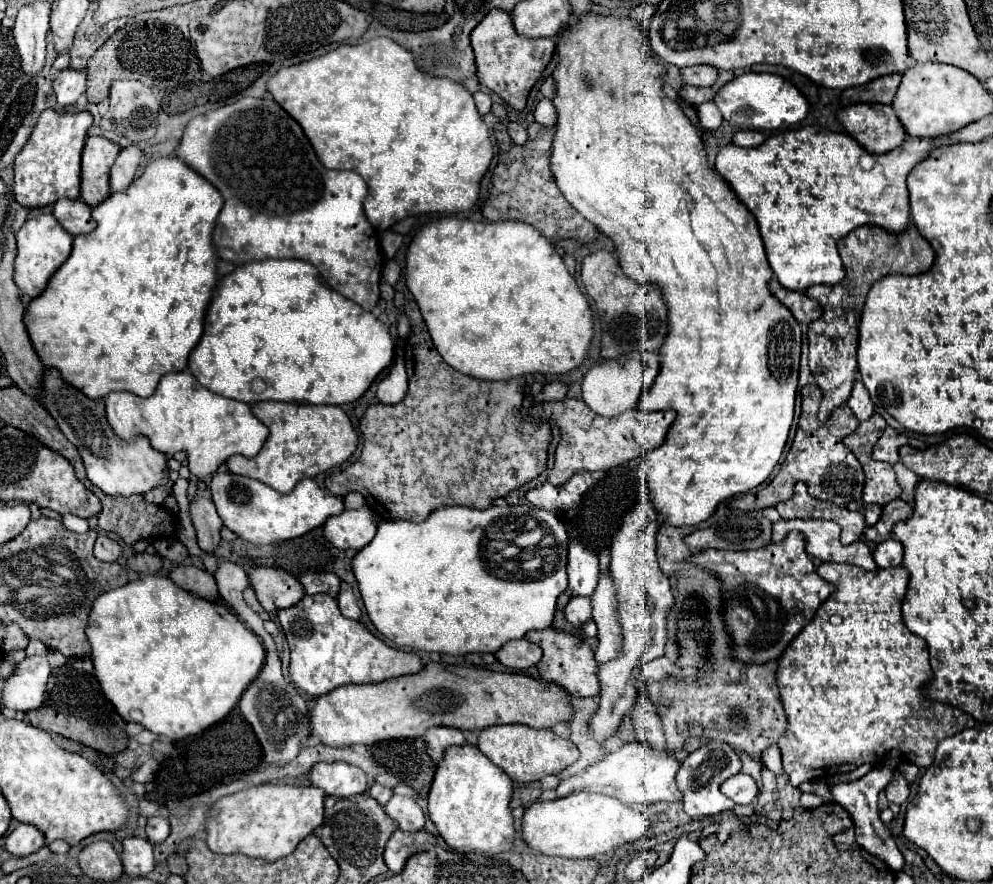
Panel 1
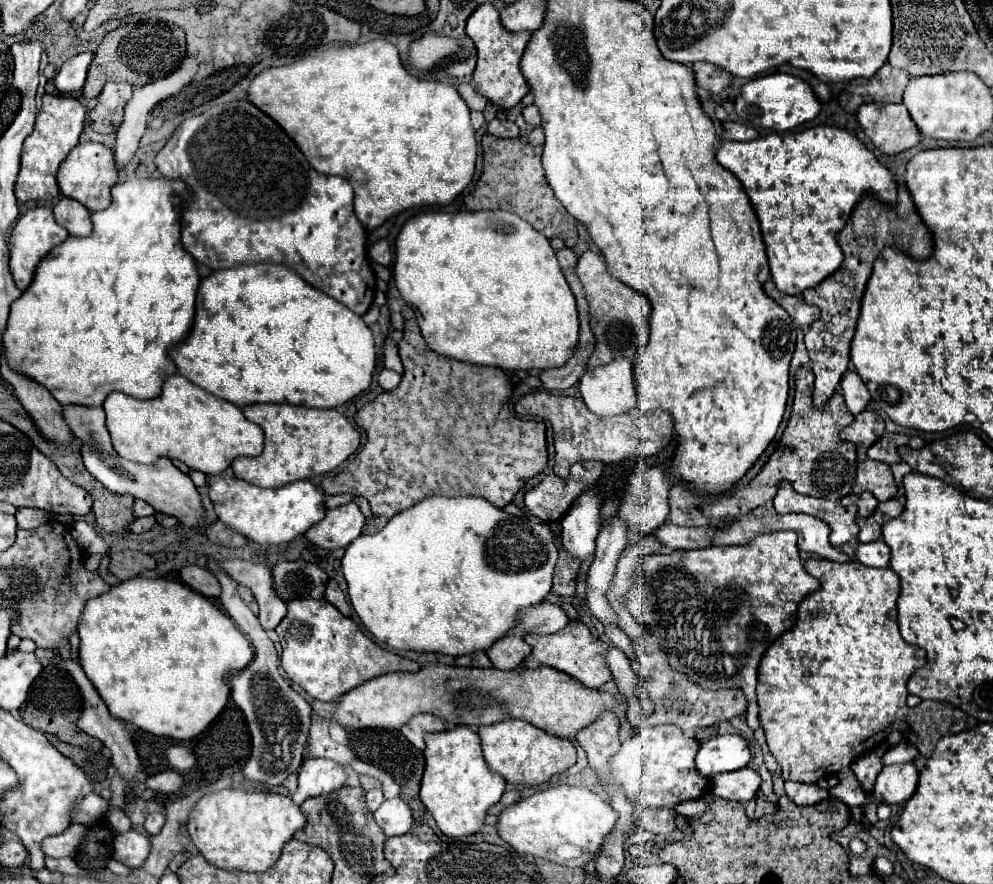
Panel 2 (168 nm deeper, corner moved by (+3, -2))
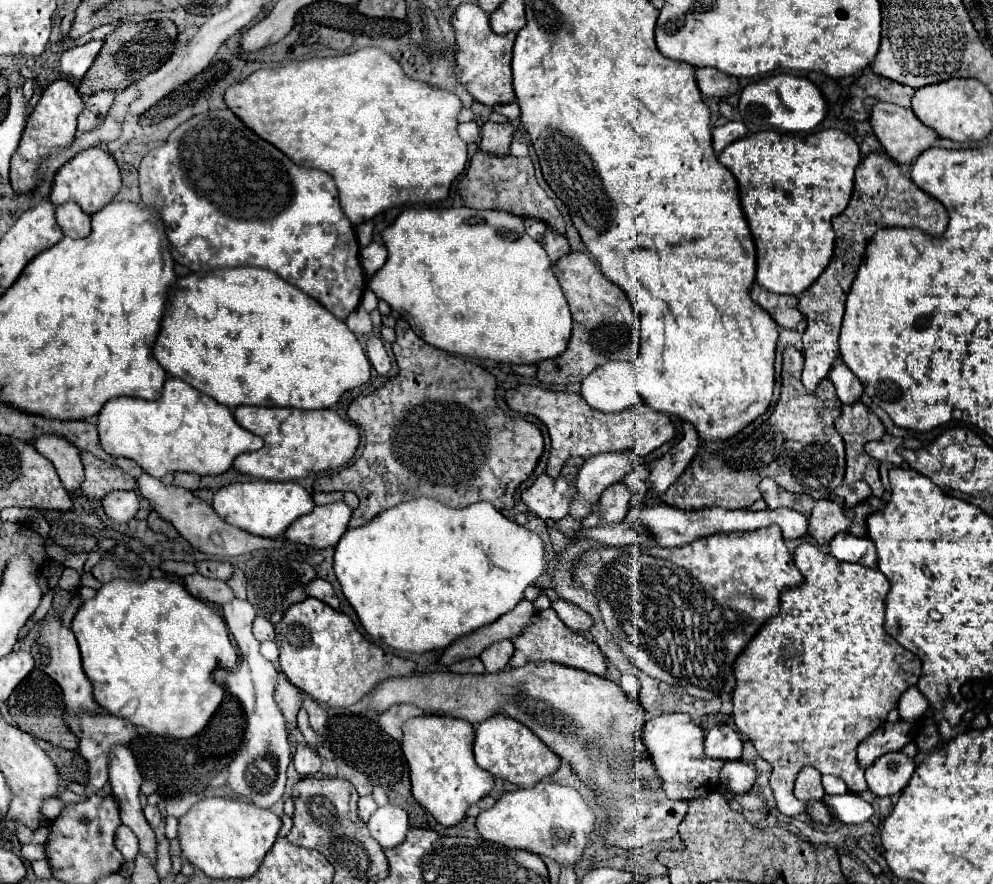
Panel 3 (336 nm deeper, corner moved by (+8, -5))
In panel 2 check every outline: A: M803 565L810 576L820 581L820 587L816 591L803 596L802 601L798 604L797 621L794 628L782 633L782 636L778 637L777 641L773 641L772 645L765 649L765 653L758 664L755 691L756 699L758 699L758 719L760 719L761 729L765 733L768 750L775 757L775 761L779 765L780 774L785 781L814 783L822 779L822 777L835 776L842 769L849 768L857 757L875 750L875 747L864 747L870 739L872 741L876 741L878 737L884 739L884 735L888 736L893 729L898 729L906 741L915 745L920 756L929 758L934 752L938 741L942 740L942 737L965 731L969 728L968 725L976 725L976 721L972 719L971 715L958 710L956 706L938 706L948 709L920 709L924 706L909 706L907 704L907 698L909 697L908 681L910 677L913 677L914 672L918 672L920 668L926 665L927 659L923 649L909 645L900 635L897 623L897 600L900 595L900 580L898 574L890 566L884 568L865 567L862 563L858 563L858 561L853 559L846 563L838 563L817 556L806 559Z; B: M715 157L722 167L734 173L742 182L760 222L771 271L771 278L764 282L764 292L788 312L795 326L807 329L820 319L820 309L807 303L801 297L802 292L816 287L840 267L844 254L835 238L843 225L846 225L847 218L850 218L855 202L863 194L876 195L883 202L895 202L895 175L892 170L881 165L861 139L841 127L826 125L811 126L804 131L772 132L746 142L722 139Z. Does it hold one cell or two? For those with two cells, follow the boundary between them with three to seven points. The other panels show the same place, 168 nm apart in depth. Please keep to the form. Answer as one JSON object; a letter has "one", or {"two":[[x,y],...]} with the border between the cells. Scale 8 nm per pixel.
{"A":"one","B":{"two":[[770,278],[782,292],[800,295]]}}

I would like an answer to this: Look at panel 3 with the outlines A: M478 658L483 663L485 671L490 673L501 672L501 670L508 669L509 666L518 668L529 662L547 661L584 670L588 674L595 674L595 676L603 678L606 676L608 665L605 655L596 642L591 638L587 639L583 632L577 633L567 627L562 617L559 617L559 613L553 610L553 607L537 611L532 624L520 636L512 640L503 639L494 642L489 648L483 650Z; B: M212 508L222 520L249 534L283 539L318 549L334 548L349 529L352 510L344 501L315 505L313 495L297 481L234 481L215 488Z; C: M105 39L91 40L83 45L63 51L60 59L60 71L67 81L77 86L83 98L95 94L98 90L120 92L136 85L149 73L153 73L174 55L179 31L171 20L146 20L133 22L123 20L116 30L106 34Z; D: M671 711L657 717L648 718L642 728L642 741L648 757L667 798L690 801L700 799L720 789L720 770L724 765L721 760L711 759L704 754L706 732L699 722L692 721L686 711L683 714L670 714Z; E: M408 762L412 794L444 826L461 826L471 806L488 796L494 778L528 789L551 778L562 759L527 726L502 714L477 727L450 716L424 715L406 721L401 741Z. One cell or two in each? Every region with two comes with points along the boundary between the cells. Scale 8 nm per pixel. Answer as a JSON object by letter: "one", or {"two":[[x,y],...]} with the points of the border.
{"A":{"two":[[511,640],[514,651],[508,660],[509,665]]},"B":{"two":[[315,505],[308,513],[301,515],[284,532],[283,538]]},"C":{"two":[[102,41],[100,50],[77,85]]},"D":"one","E":{"two":[[475,728],[471,747],[473,757],[481,767],[494,777]]}}

